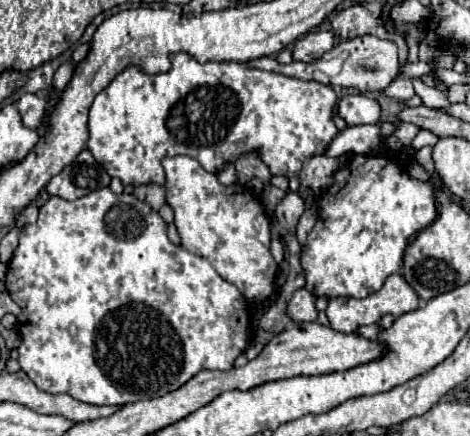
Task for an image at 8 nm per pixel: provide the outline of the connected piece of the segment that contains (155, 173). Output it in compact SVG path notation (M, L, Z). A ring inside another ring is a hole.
M172 54L170 56L172 60L172 70L164 72L164 74L144 74L140 72L136 66L128 66L124 72L120 72L106 90L102 90L96 98L94 98L94 104L90 108L90 120L88 120L88 130L90 130L90 140L88 140L88 150L94 154L94 158L104 166L104 170L110 174L110 176L116 176L122 180L122 184L132 184L132 186L138 186L138 184L150 184L150 182L156 182L156 184L164 184L164 170L162 170L162 158L164 156L176 156L176 154L188 154L192 158L196 158L204 170L208 172L218 172L222 170L224 162L234 162L240 154L244 152L250 152L250 150L258 150L262 154L262 160L264 164L268 164L270 172L272 174L282 174L282 176L294 176L300 172L302 168L302 162L308 160L310 156L314 154L324 154L324 150L328 148L328 144L336 138L338 134L338 128L334 126L332 122L332 110L334 110L334 104L336 104L336 92L326 86L326 84L320 84L320 82L306 82L306 80L300 80L300 78L290 78L290 76L278 76L276 72L266 72L266 70L258 70L258 68L252 68L252 66L246 66L246 62L198 62L194 58L190 58L190 54Z

